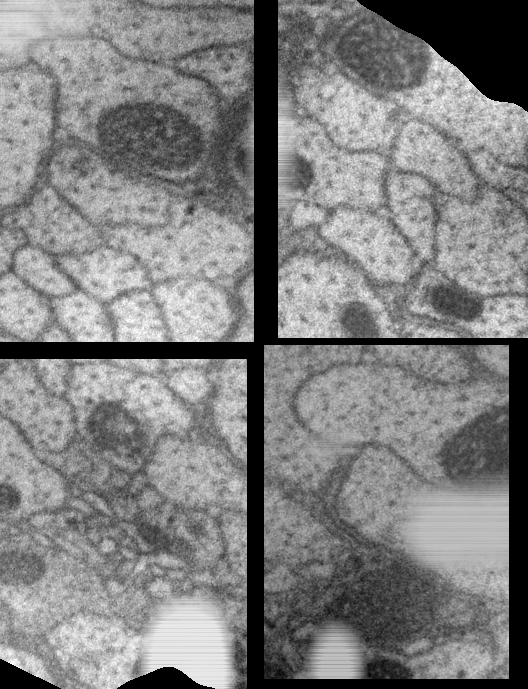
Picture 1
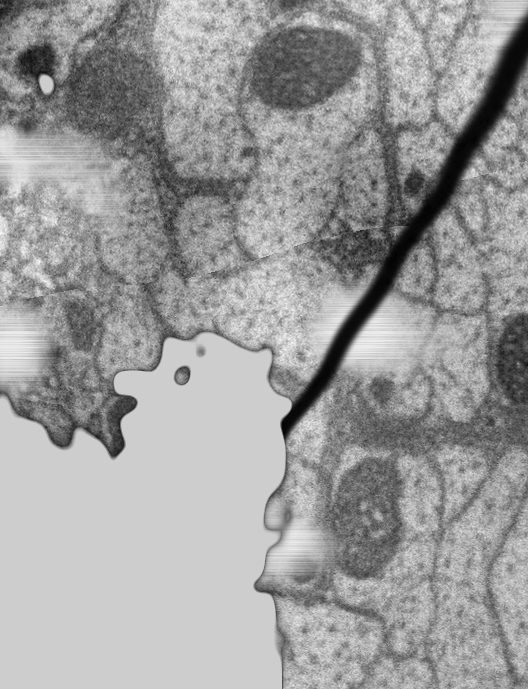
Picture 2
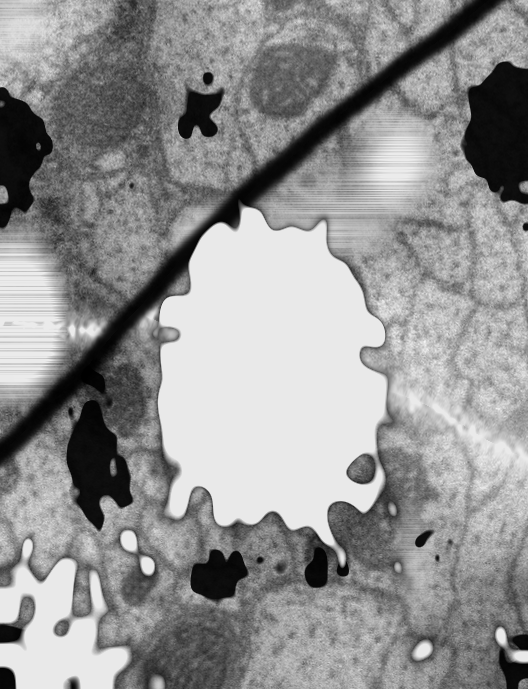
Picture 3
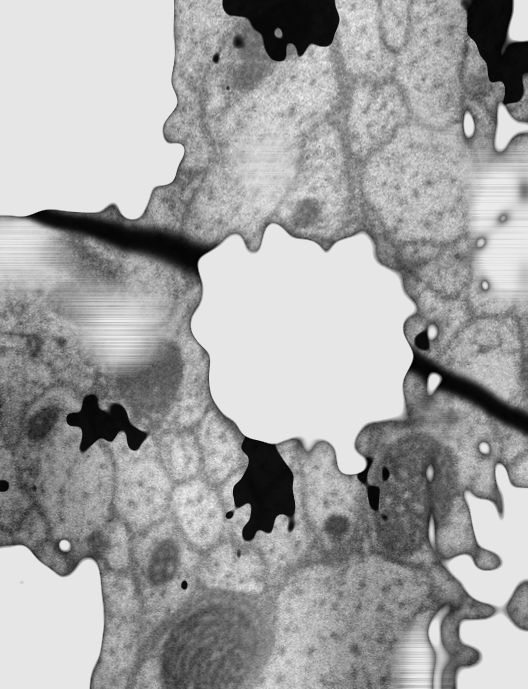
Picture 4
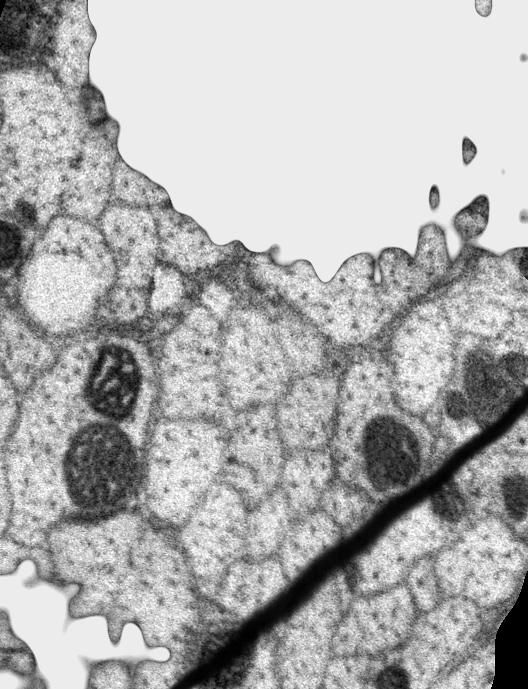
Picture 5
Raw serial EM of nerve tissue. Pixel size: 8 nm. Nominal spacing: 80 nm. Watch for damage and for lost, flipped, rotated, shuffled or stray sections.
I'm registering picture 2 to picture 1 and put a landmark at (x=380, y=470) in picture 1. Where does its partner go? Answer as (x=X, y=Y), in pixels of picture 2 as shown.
(x=231, y=165)

